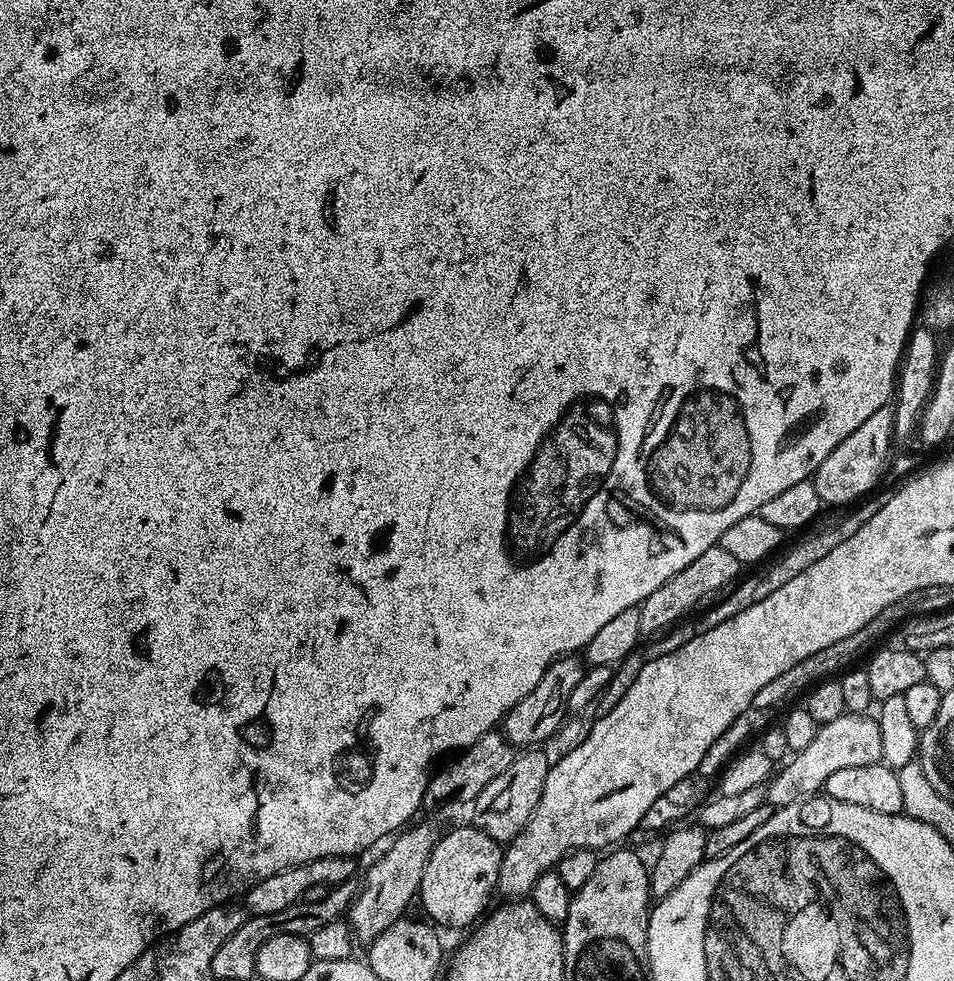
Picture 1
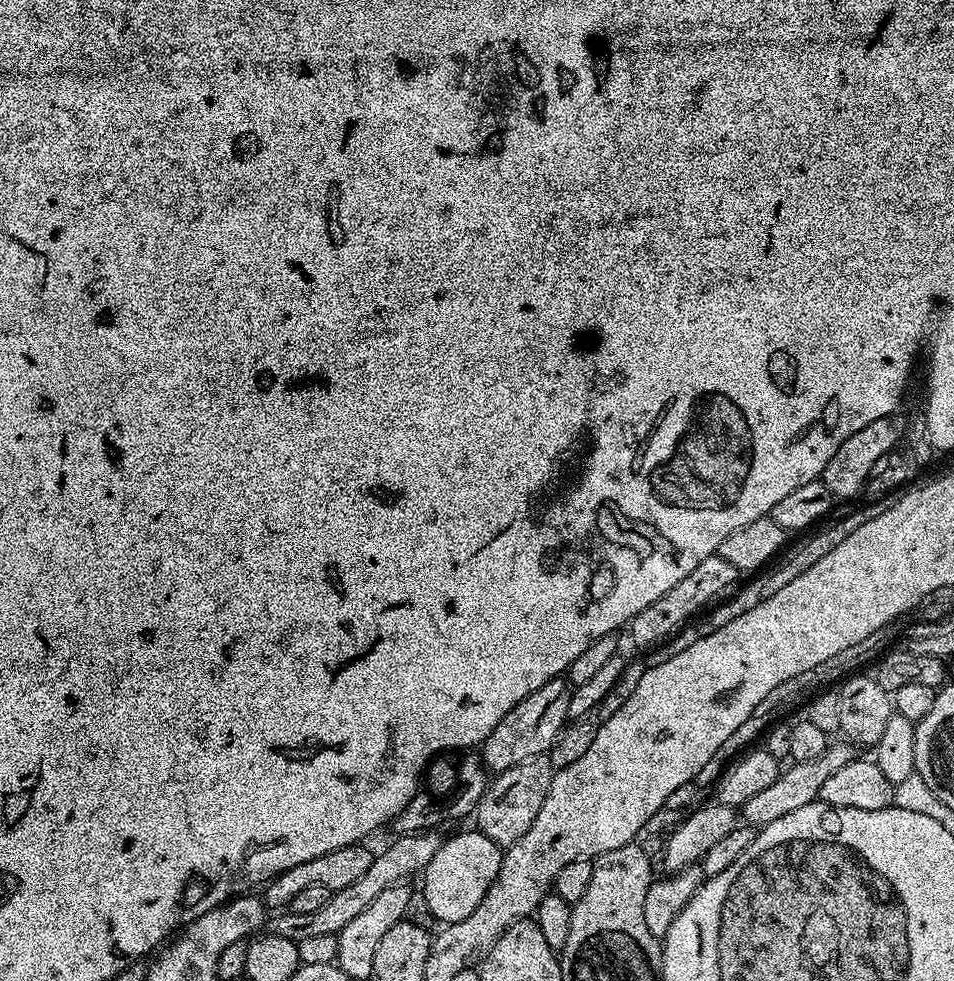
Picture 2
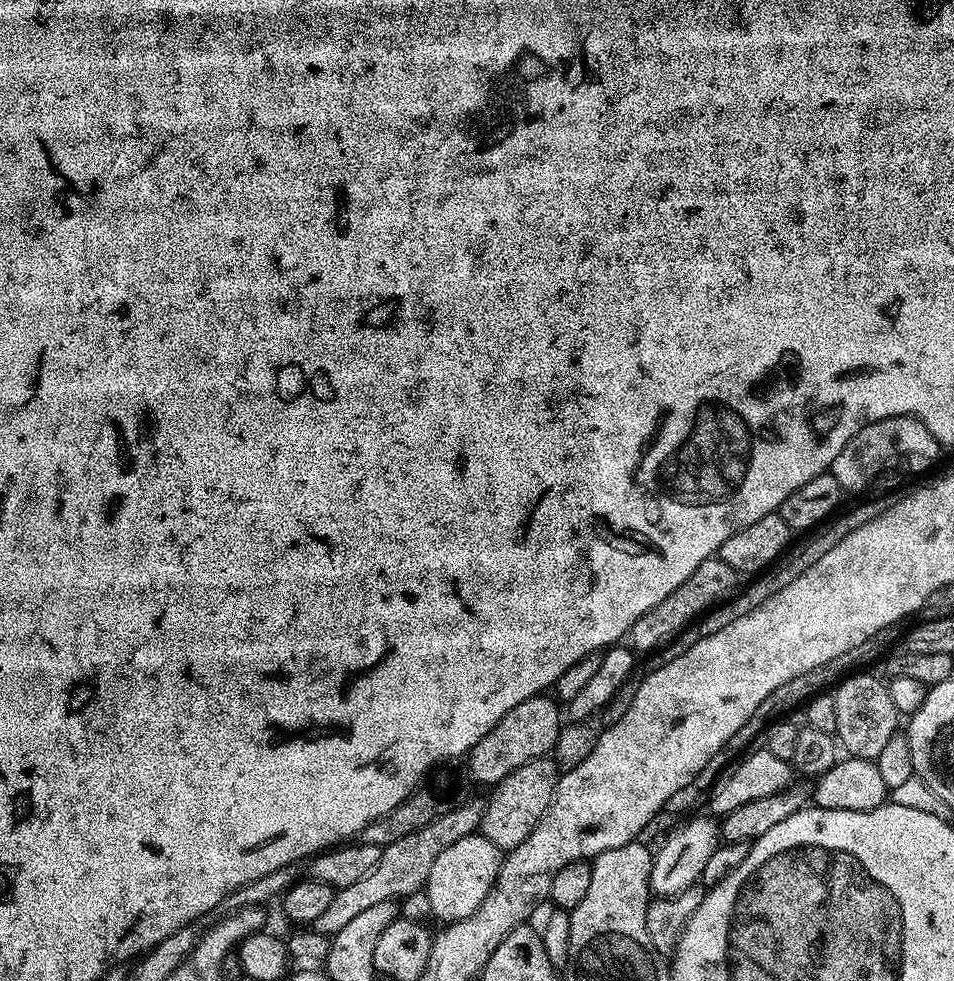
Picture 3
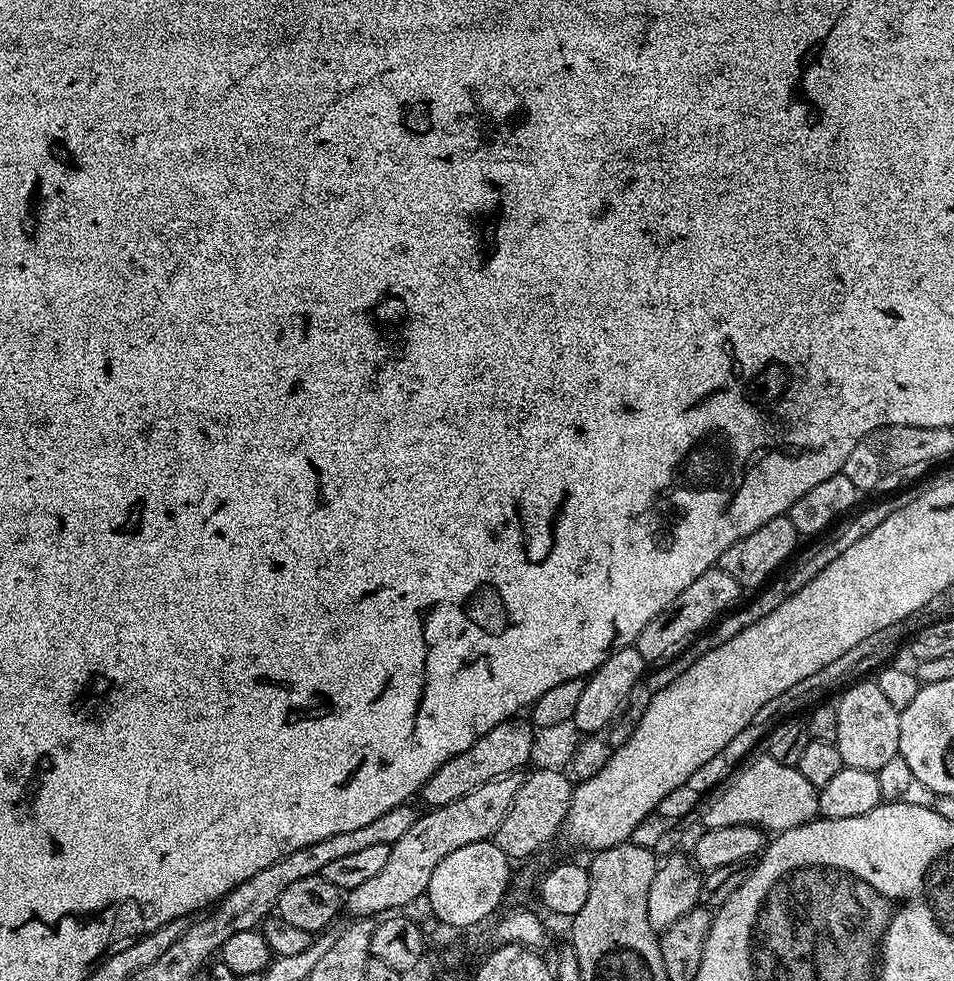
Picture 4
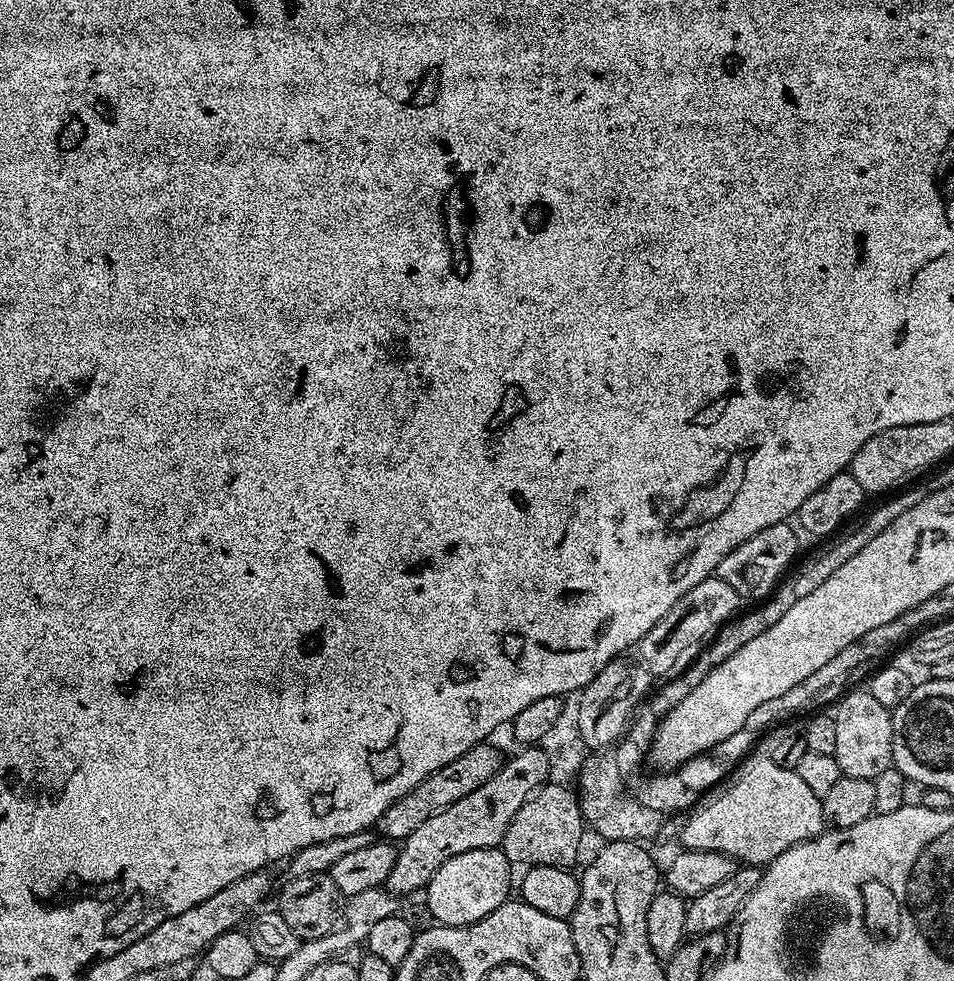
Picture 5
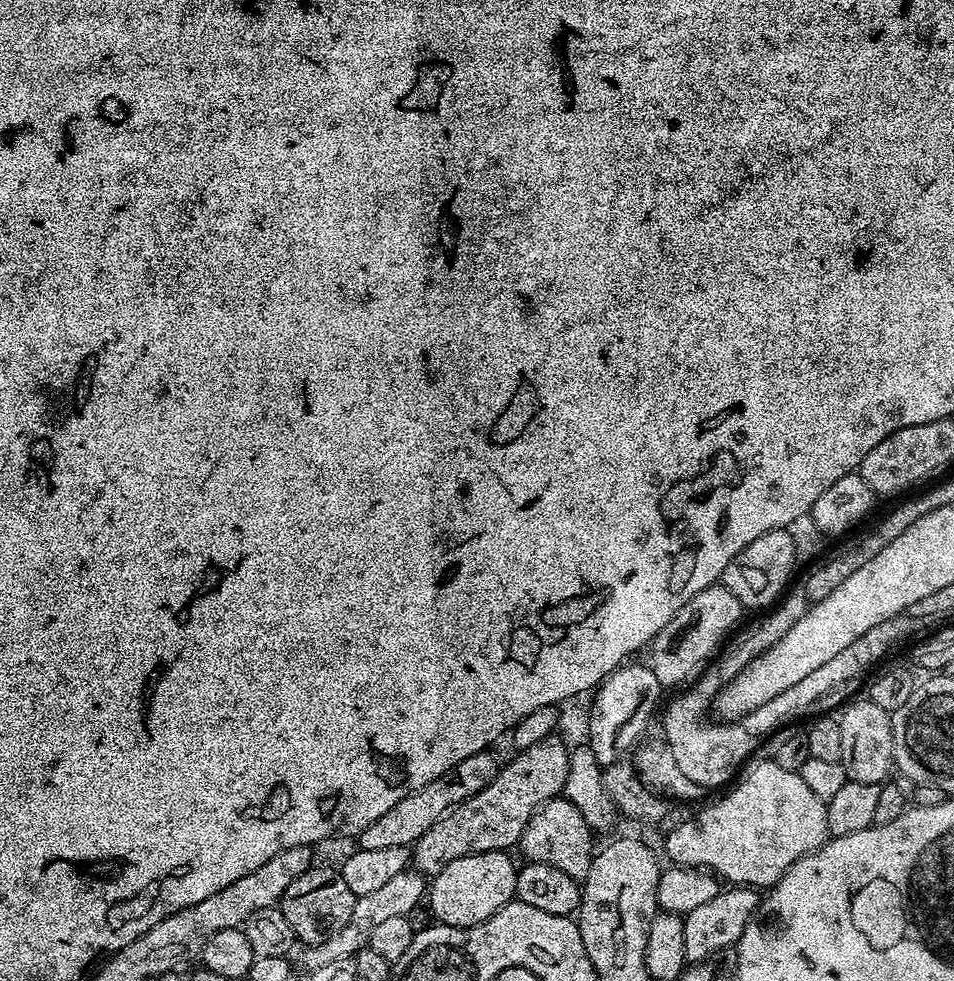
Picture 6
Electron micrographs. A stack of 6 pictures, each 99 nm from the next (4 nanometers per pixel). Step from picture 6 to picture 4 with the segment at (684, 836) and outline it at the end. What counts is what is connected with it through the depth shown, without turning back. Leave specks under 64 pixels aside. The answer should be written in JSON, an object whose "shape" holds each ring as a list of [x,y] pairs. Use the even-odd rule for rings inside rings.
{"shape":[[[756,755],[741,763],[719,787],[712,789],[707,797],[708,805],[706,800],[702,808],[704,813],[700,816],[705,829],[749,824],[765,833],[779,834],[817,819],[820,810],[818,790],[802,778],[796,767],[782,766],[782,762],[774,762],[774,758]]]}

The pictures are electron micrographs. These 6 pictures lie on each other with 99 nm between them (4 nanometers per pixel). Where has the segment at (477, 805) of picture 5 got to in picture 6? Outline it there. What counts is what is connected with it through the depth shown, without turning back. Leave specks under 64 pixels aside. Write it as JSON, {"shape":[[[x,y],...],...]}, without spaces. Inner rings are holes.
{"shape":[[[549,738],[542,742],[534,742],[534,746],[517,751],[516,757],[508,765],[501,767],[496,773],[494,782],[486,786],[486,790],[478,790],[470,798],[466,798],[461,804],[451,808],[444,817],[426,834],[418,837],[410,852],[410,860],[415,871],[423,872],[425,877],[436,876],[442,869],[454,862],[454,858],[466,858],[470,854],[482,854],[483,852],[502,852],[512,850],[520,843],[522,830],[526,828],[537,808],[546,800],[555,800],[563,793],[566,774],[568,773],[569,747],[559,738]]]}

